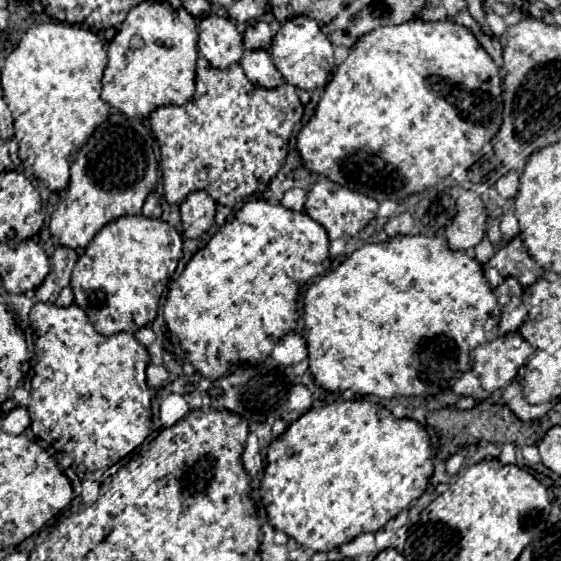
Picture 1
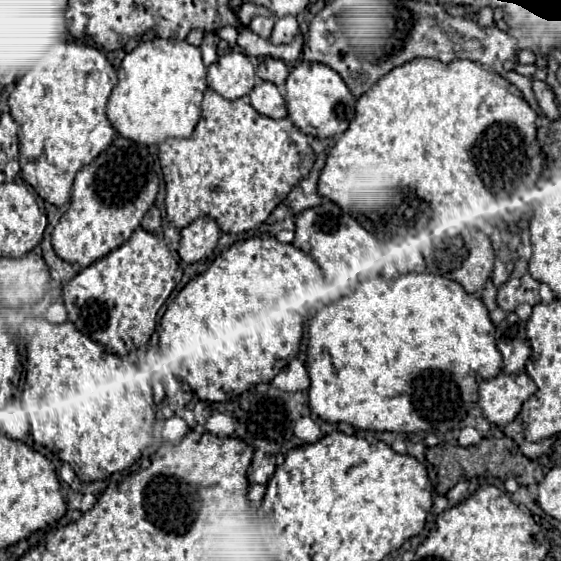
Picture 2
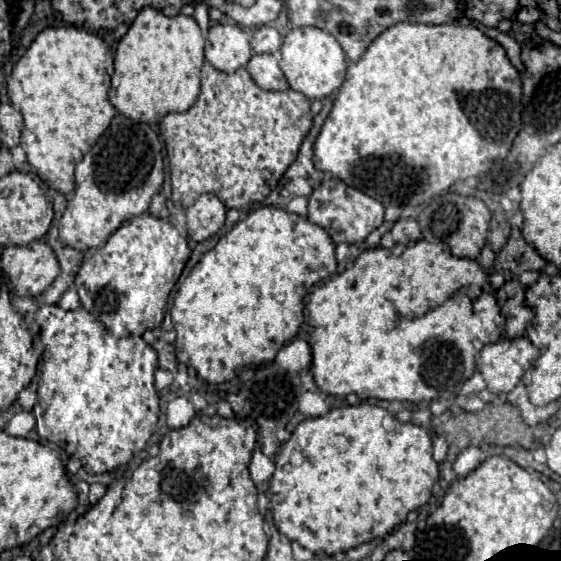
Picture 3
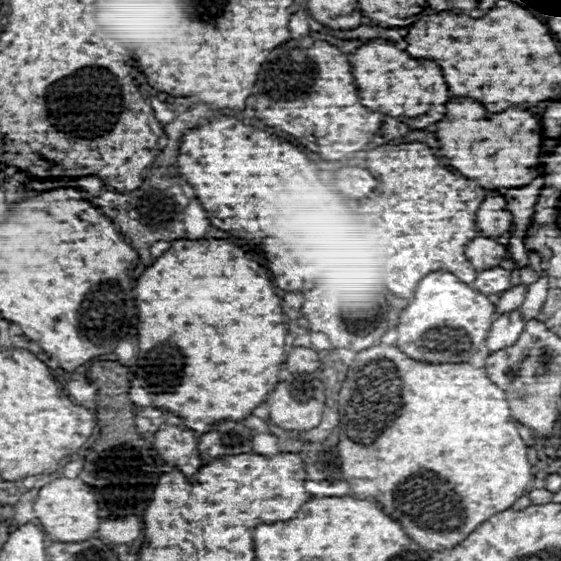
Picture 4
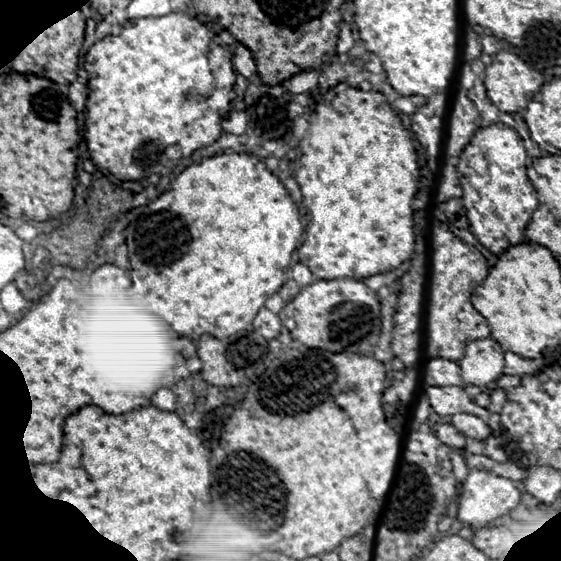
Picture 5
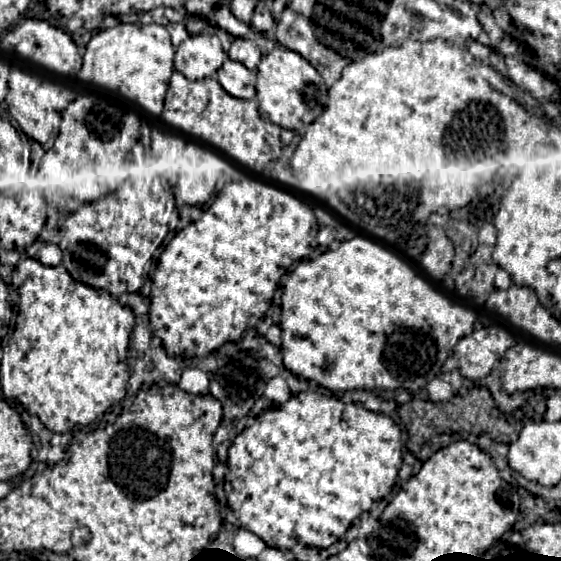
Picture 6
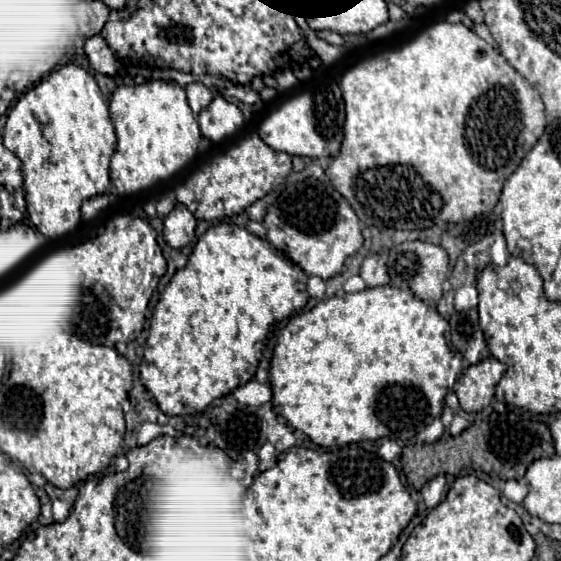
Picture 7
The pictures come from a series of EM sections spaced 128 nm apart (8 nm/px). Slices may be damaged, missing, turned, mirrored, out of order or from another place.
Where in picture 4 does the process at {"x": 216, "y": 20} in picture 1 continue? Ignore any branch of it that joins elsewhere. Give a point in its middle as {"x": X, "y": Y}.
{"x": 491, "y": 219}

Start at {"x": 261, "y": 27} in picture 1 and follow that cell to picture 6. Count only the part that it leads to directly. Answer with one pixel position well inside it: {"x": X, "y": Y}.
{"x": 245, "y": 51}

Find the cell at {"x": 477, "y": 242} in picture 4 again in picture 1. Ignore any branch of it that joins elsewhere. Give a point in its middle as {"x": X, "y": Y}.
{"x": 257, "y": 65}

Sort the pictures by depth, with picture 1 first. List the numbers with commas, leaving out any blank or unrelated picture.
1, 3, 2, 6, 5, 7, 4

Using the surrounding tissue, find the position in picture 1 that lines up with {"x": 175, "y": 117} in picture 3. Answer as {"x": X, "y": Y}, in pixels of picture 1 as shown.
{"x": 169, "y": 114}

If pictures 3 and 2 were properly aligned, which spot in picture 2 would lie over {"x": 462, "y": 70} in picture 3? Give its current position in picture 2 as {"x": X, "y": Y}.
{"x": 462, "y": 108}

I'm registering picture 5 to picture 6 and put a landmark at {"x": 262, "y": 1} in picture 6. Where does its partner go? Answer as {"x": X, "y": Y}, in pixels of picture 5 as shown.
{"x": 475, "y": 447}

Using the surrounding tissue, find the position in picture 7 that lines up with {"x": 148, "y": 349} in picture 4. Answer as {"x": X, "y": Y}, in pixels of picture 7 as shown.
{"x": 385, "y": 430}

